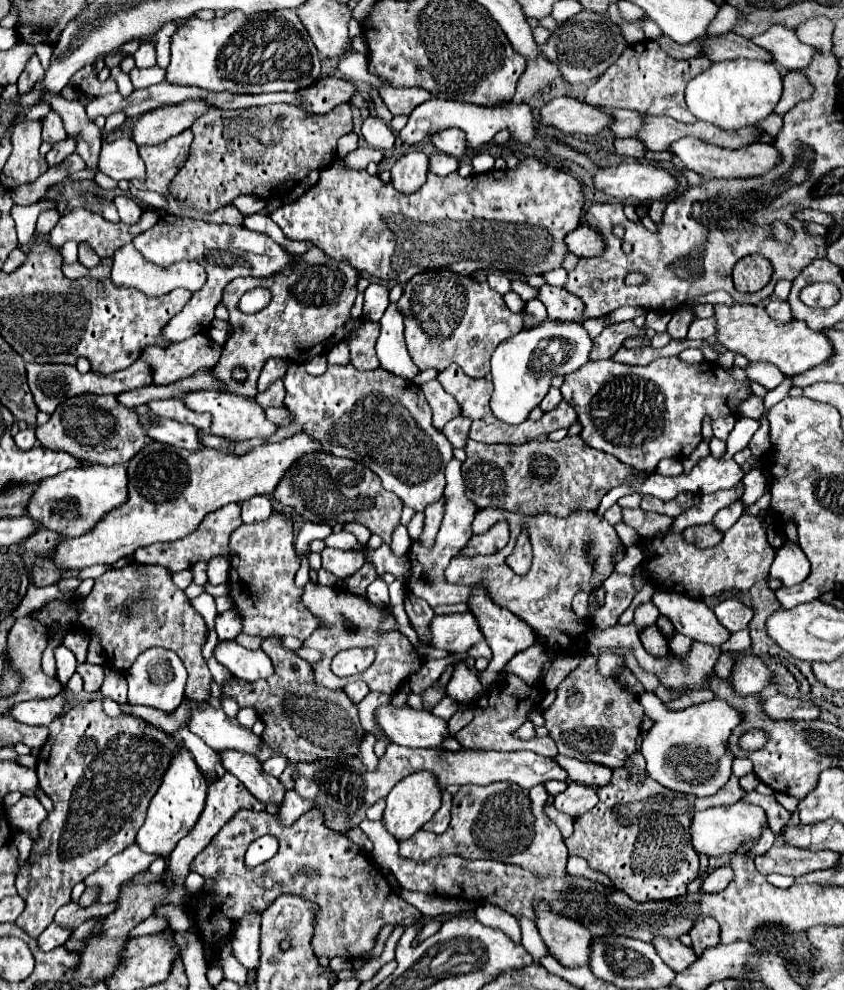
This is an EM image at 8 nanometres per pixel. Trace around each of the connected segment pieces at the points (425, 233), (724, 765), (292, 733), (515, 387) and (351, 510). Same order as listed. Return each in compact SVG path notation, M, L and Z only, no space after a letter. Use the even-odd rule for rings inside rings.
M534 157L522 159L516 169L492 169L466 179L458 173L446 177L428 173L426 185L412 195L402 195L392 185L384 185L378 175L370 175L366 169L348 169L342 159L336 159L320 171L320 179L312 189L298 201L280 205L270 219L288 239L318 245L324 253L338 261L348 261L360 273L374 275L382 281L408 283L416 273L432 269L450 269L462 275L470 275L478 269L544 275L546 271L558 269L568 253L564 237L580 225L582 207L584 195L580 183L572 175Z
M644 691L638 701L644 713L654 721L652 729L644 735L642 755L646 759L648 775L672 791L690 795L714 795L728 779L734 755L728 749L728 737L742 723L742 713L730 707L724 699L714 697L712 701L692 705L684 711L670 711L654 695Z
M280 635L264 637L262 651L272 659L274 675L258 681L244 681L230 677L222 685L222 697L234 699L238 707L254 707L264 723L262 747L256 759L264 763L268 757L286 757L288 761L318 761L318 759L346 759L360 755L360 743L366 731L358 719L358 707L342 689L328 689L314 681L312 665L300 659L294 651L282 645Z
M546 321L530 331L520 331L510 341L498 345L492 353L492 413L508 425L526 421L530 411L536 409L546 397L552 377L572 373L574 369L588 363L590 349L592 339L588 333L582 329L582 325L570 321Z
M306 453L292 463L292 467L278 481L272 497L282 505L294 509L304 521L336 525L344 521L356 521L368 527L374 535L380 535L384 543L390 543L394 527L400 523L402 501L382 489L380 479L364 465L352 459L340 459L330 453Z

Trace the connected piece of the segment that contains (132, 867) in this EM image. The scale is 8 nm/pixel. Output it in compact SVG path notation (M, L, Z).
M136 843L114 855L104 867L96 869L86 877L86 887L96 887L98 903L114 903L120 895L120 889L134 873L142 873L156 861L158 855L144 853Z

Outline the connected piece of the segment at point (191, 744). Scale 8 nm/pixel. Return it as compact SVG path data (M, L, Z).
M186 727L178 729L178 739L182 739L184 747L192 753L196 765L200 767L204 777L210 777L212 781L220 779L226 771L220 765L220 759L216 755L216 751L212 751L200 737L194 737L194 733L190 733Z

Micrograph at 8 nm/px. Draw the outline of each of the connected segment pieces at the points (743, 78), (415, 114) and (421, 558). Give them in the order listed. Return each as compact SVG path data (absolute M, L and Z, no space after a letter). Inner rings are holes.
M732 59L712 63L710 69L696 75L686 85L686 105L690 113L720 129L740 129L758 123L768 117L782 95L782 75L770 61L756 59Z
M432 97L428 101L424 101L422 105L418 105L418 109L414 109L410 113L406 127L400 131L400 137L406 145L414 145L414 143L427 141L434 133L438 133L442 129L450 129L450 127L462 129L466 133L468 149L478 149L478 147L490 143L500 129L510 129L512 135L522 143L532 141L536 135L536 129L534 129L536 119L532 115L532 109L524 103L506 103L506 105L498 105L498 107L478 107L478 105L466 105L460 101L444 101L444 99Z
M452 459L450 465L446 467L446 491L444 491L444 495L448 497L448 501L446 501L444 521L440 525L434 547L426 549L416 540L412 543L410 553L408 553L410 563L412 563L412 575L408 577L408 589L414 597L420 597L420 599L428 601L430 607L450 605L450 603L466 603L466 599L468 599L468 589L448 585L446 579L444 579L444 567L450 563L452 557L456 557L460 553L460 549L472 537L472 521L474 521L474 515L476 515L476 505L472 501L468 501L466 495L464 495L464 481L462 481L462 475L460 475L460 467L462 467L462 461L458 461L458 459Z

